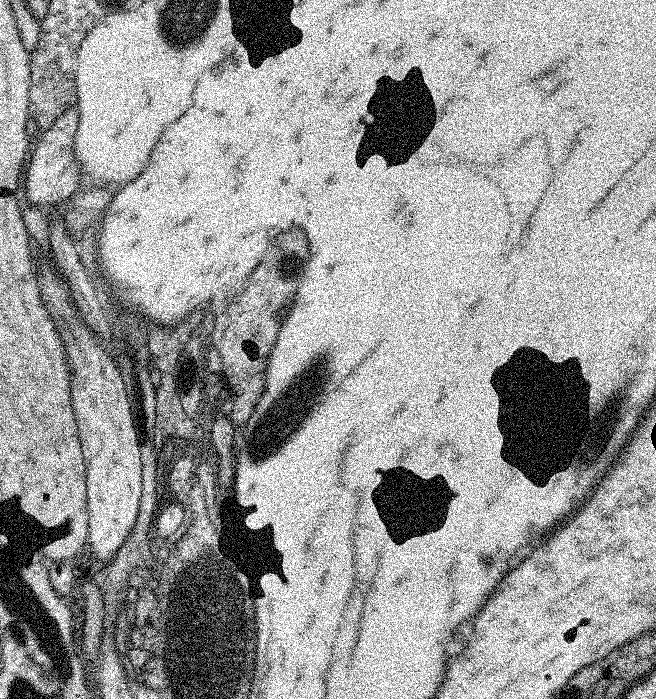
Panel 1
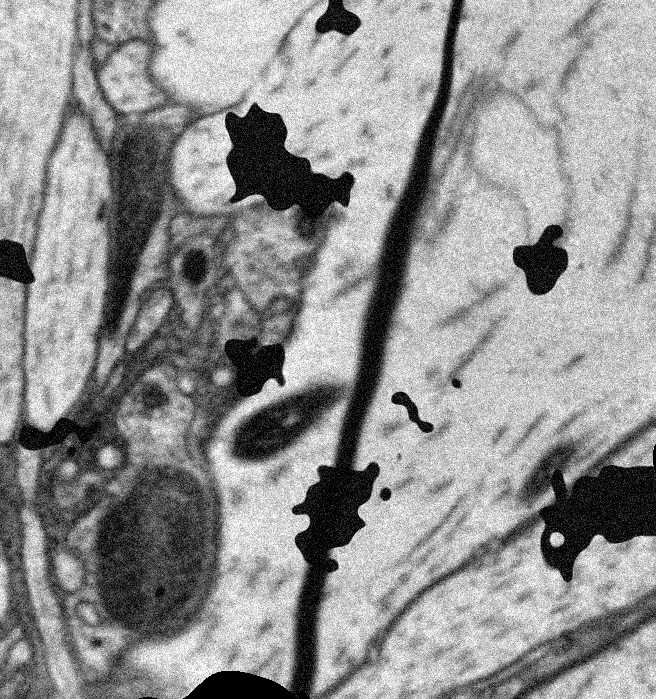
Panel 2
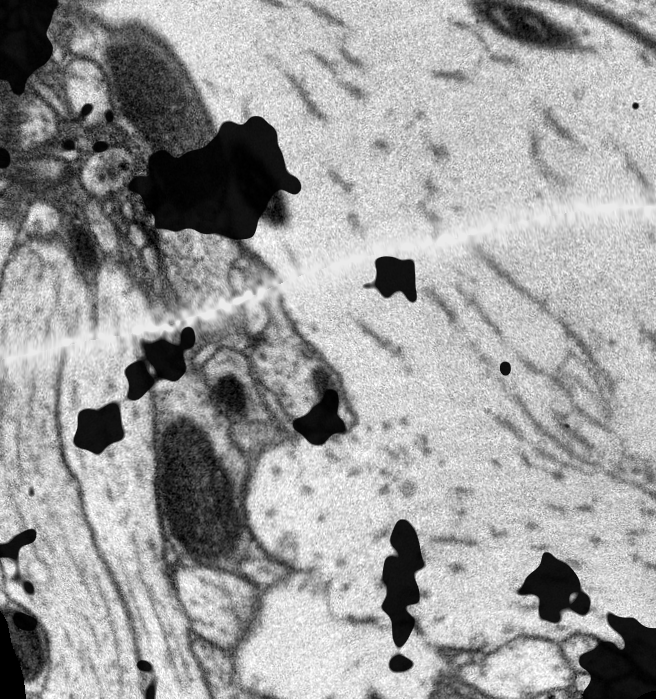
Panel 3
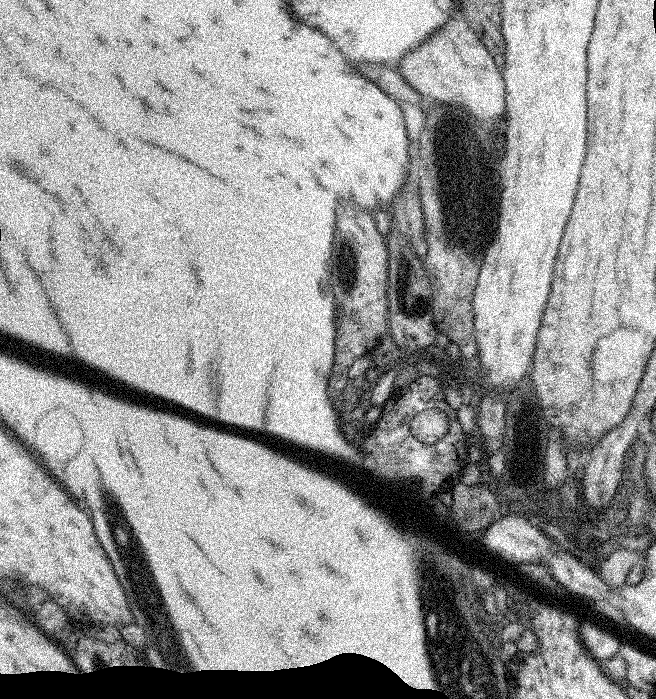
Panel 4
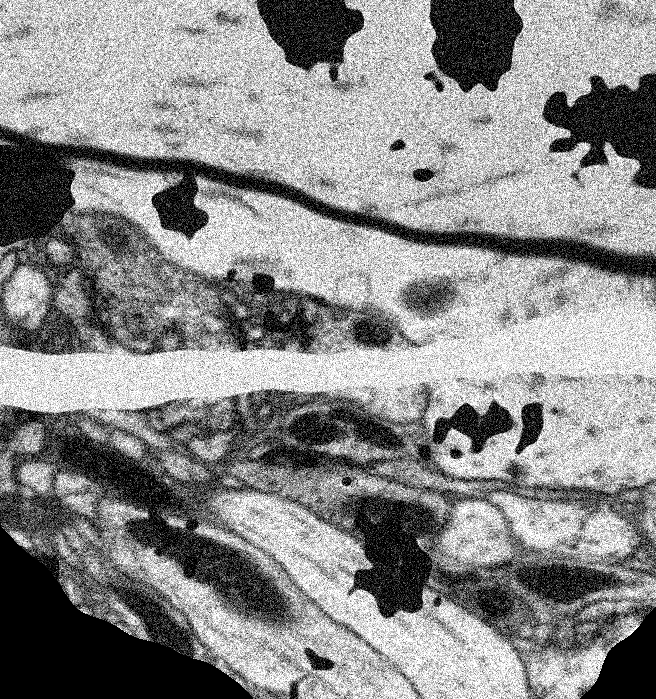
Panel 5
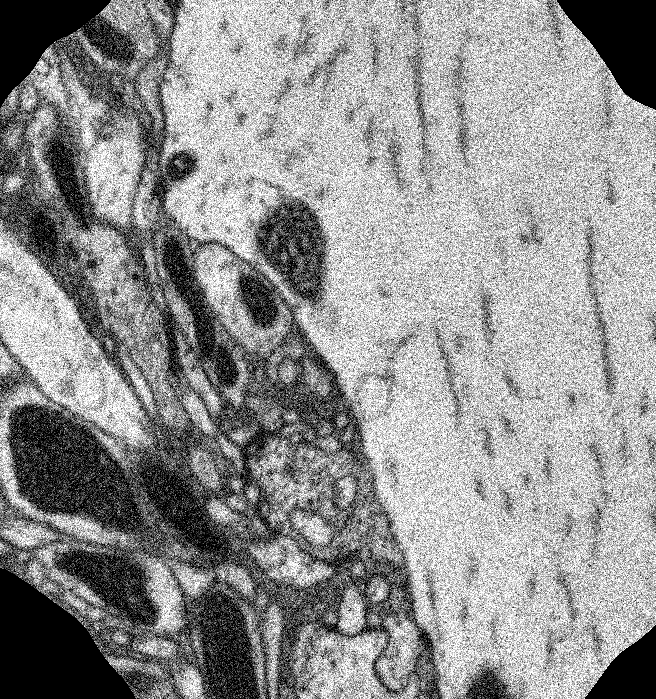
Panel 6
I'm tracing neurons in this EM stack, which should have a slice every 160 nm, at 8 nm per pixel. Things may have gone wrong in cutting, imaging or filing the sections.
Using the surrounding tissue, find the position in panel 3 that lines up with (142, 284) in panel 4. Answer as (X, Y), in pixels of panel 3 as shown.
(507, 292)

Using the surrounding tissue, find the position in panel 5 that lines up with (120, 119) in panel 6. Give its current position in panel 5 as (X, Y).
(583, 525)

